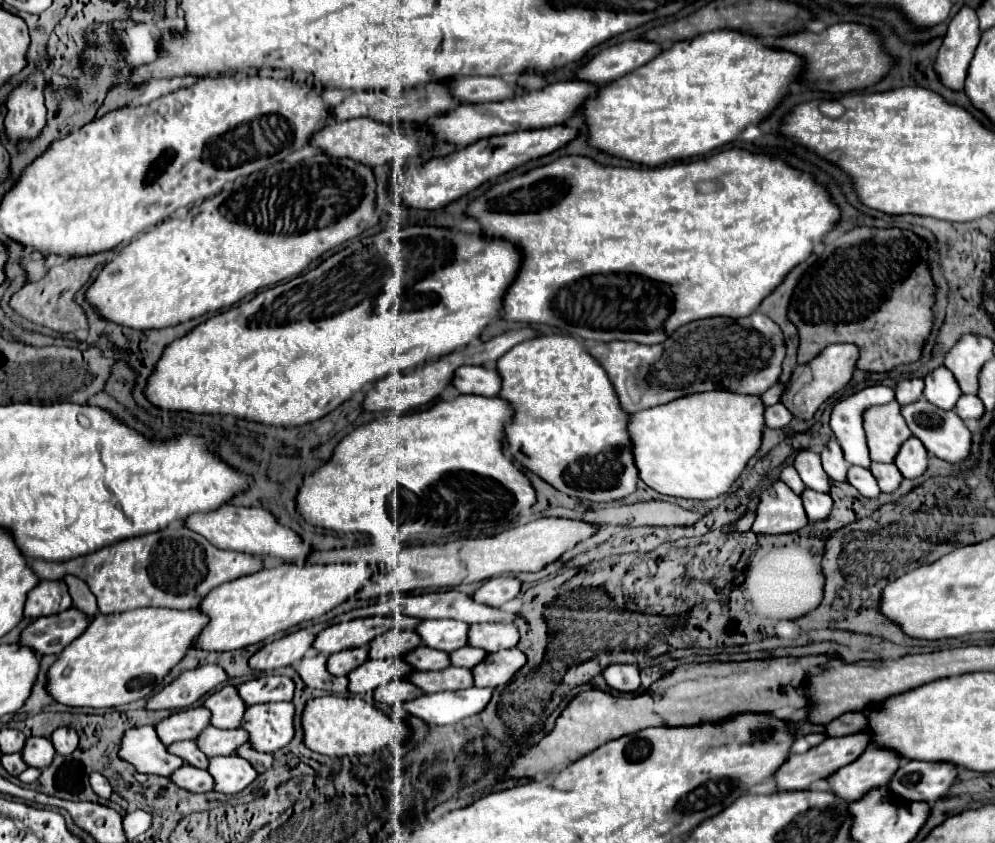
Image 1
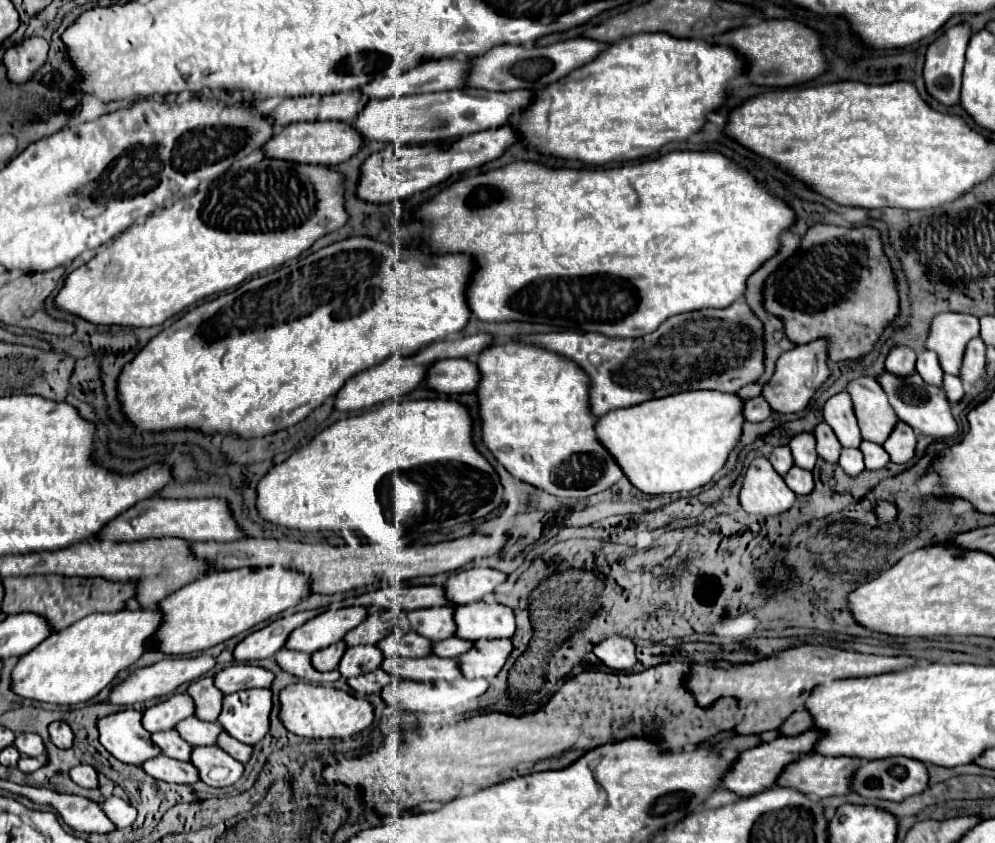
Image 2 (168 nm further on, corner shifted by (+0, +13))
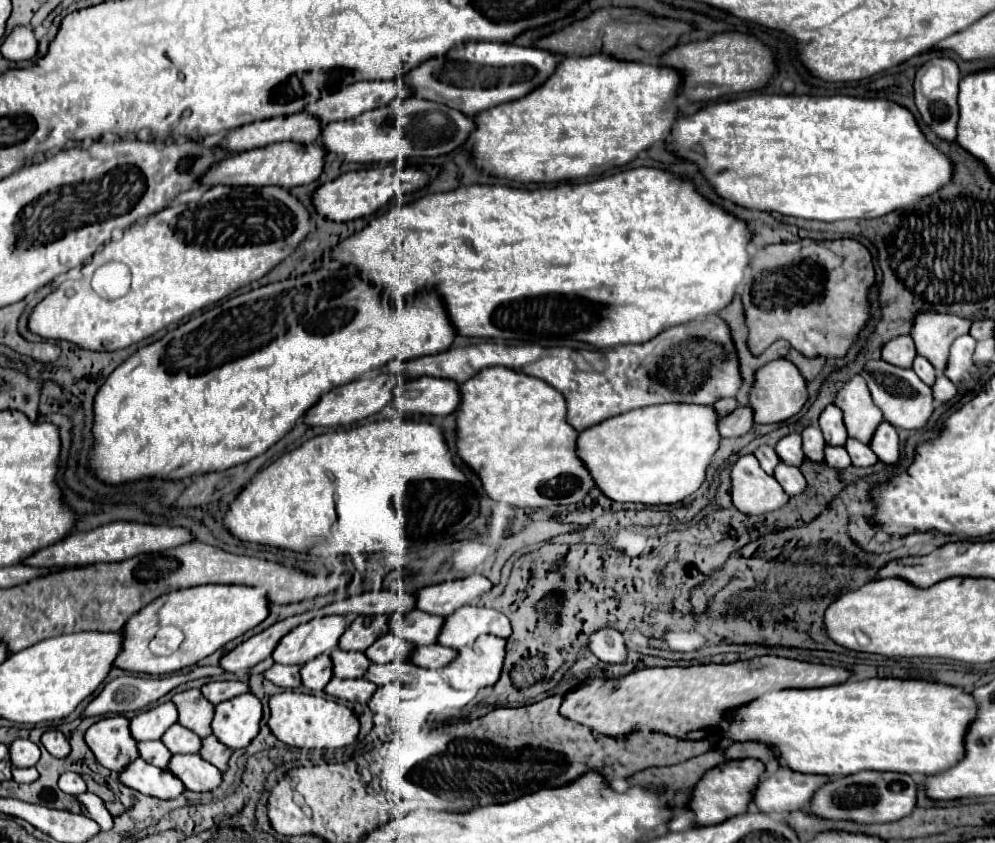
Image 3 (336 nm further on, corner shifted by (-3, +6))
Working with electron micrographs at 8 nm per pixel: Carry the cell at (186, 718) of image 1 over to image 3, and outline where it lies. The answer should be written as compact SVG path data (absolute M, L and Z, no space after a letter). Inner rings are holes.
M164 702L152 710L146 710L130 720L130 732L138 742L160 740L162 734L178 722L178 710L174 702Z

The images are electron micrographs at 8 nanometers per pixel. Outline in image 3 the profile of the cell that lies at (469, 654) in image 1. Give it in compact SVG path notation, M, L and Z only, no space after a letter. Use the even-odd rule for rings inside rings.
M438 644L438 646L426 646L426 648L422 646L422 648L416 648L414 658L410 658L410 662L414 662L416 666L422 666L422 668L438 670L438 668L448 666L448 662L452 662L456 654L458 654L456 650L446 648L442 644Z

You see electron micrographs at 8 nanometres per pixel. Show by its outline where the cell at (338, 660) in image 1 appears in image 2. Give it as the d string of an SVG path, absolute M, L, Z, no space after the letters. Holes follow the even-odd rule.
M339 641L339 643L333 643L331 647L325 647L325 649L319 649L311 655L311 665L317 669L317 671L333 671L337 669L339 665L339 659L343 657L343 651L345 651L345 643Z

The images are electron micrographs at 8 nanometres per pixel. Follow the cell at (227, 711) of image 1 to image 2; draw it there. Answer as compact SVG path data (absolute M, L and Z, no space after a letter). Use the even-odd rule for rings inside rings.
M201 677L187 687L187 695L191 695L195 703L195 717L201 721L215 723L221 713L223 693L215 687L213 677Z

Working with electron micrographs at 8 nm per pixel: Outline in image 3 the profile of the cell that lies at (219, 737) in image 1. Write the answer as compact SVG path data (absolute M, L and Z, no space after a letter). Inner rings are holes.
M180 724L170 726L170 730L162 736L162 742L172 754L198 754L202 748L202 738Z

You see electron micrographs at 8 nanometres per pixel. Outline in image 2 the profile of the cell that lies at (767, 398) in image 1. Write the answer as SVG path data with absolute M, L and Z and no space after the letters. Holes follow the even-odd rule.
M758 383L749 384L743 388L741 388L737 394L743 400L751 399L761 395L763 385L759 385Z

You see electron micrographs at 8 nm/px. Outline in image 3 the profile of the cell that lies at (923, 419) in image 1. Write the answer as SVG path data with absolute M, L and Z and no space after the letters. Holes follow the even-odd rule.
M870 360L864 366L862 378L866 380L872 398L876 402L876 406L884 412L884 420L890 422L896 428L904 428L904 430L922 430L926 428L934 408L932 408L932 388L926 386L916 374L914 370L904 370L898 366L890 366L884 360Z

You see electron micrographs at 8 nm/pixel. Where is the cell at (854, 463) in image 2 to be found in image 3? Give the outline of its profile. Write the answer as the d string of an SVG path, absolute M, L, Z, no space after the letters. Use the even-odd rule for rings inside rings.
M828 446L826 448L826 464L832 466L832 468L836 468L836 470L846 470L848 466L852 466L850 456L848 456L846 448L842 448L842 446L838 446L838 448Z

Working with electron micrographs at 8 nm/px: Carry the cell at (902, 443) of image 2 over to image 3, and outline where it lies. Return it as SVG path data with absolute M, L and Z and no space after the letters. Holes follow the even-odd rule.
M882 422L882 426L878 426L878 430L870 442L870 448L884 464L896 464L900 460L898 430L894 426L890 426L888 422Z

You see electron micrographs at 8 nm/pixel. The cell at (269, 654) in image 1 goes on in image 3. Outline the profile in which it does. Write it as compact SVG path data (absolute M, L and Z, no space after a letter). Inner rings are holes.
M322 608L320 610L310 610L292 618L286 618L282 622L276 622L274 626L262 630L260 634L248 638L246 642L242 642L240 646L236 646L232 652L228 652L222 660L220 666L228 672L246 672L250 668L254 668L258 662L262 662L264 658L272 656L274 648L278 646L278 642L296 626L322 616Z

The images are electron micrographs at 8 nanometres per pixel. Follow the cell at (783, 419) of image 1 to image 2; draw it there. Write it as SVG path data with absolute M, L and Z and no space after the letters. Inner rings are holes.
M763 397L747 399L747 403L743 403L743 417L745 417L745 421L759 423L759 421L765 421L769 415L771 415L771 407L767 405L767 401Z

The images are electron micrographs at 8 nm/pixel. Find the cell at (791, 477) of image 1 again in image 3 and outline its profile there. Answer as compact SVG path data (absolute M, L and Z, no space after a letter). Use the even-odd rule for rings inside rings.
M760 446L760 448L754 452L754 456L760 460L760 466L762 466L768 474L774 474L774 468L778 466L778 462L782 462L782 460L778 458L776 450L770 448L770 446Z

